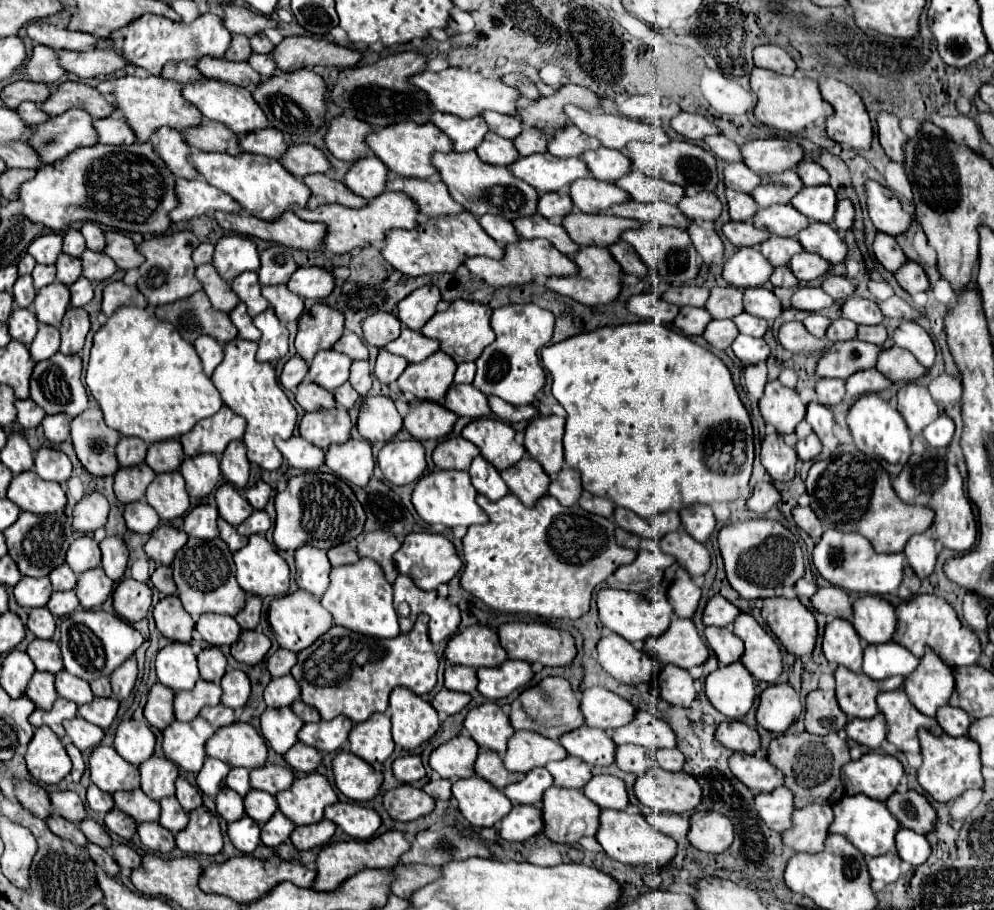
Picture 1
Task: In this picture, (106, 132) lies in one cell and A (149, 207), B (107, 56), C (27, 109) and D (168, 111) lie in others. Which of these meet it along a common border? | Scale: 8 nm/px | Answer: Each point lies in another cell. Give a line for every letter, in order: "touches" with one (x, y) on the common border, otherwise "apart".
A: touches (110, 144)
B: apart
C: apart
D: touches (131, 128)

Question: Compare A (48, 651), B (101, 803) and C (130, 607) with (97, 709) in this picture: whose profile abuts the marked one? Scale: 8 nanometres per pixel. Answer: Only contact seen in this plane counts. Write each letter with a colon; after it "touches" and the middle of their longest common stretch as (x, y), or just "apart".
A: apart
B: apart
C: apart

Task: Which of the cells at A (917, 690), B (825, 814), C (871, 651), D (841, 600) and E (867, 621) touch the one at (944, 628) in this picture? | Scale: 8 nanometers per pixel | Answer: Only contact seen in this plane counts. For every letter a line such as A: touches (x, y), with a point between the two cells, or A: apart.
A: touches (937, 655)
B: apart
C: touches (906, 648)
D: apart
E: touches (896, 623)

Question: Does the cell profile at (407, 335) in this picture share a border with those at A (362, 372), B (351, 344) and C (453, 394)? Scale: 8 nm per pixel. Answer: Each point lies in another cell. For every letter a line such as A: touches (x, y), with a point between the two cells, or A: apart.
A: apart
B: apart
C: apart

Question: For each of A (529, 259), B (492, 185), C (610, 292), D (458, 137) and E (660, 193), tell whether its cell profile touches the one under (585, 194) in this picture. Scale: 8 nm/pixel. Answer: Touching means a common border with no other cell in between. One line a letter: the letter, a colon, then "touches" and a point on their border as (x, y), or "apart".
A: apart
B: apart
C: apart
D: apart
E: touches (624, 190)

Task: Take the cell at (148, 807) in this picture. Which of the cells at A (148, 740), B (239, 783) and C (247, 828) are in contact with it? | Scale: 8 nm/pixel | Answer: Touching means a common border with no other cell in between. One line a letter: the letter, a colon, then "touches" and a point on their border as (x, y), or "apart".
A: apart
B: apart
C: apart

